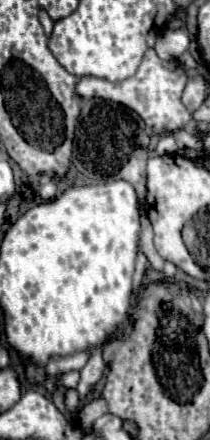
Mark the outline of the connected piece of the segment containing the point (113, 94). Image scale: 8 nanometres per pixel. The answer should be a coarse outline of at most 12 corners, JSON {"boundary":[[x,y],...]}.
{"boundary":[[149,49],[121,83],[81,77],[77,97],[139,113],[153,133],[185,127],[187,73]]}

